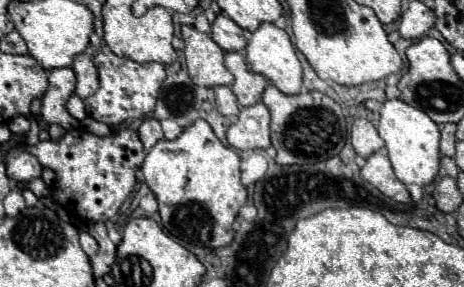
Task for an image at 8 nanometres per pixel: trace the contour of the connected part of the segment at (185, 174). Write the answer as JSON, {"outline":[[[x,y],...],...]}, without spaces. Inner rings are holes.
{"outline":[[[205,120],[187,126],[175,140],[159,140],[141,166],[143,178],[159,202],[165,230],[183,244],[221,248],[233,241],[233,222],[247,200],[241,184],[241,158],[223,146]]]}

